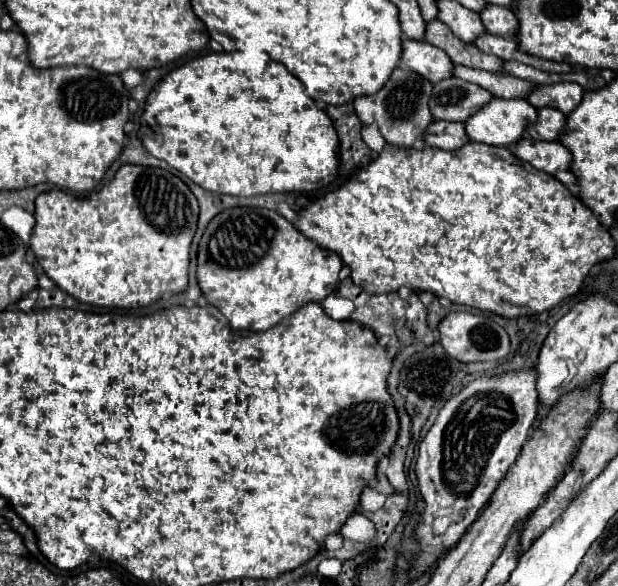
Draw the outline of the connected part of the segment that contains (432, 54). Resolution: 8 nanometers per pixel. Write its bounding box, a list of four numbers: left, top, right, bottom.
[401,38,453,82]

